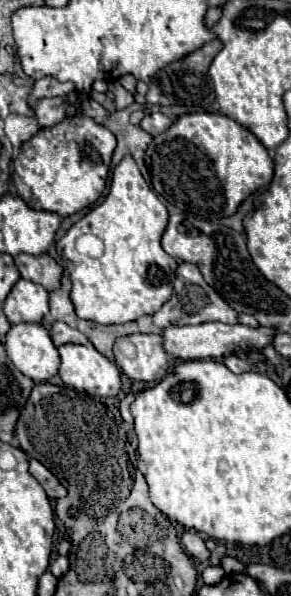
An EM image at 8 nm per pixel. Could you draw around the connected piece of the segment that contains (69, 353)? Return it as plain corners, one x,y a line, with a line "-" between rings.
62,345
58,351
62,357
58,373
64,385
96,397
116,397
120,393
120,371
100,351
88,345

